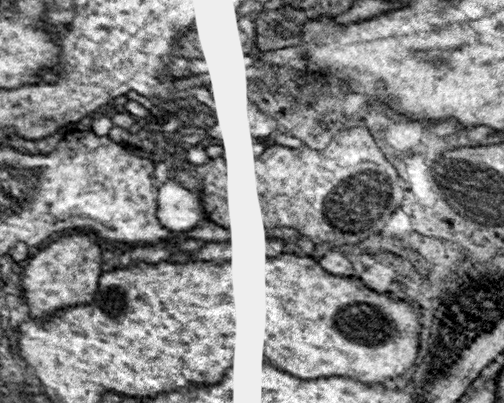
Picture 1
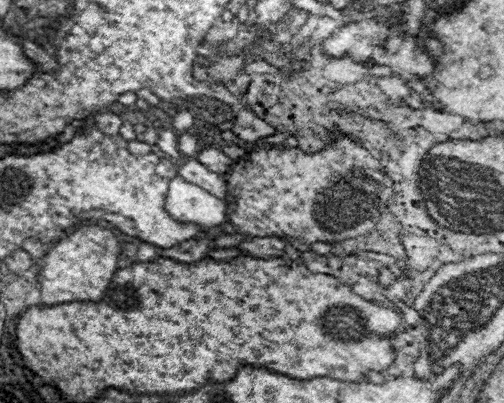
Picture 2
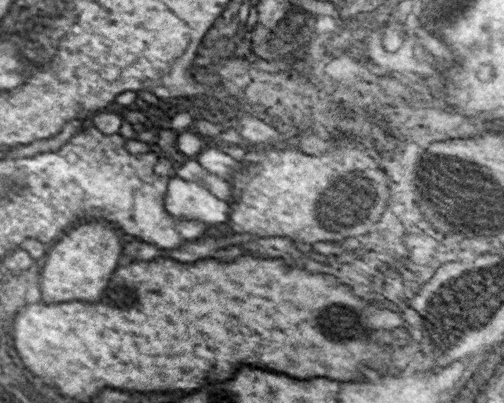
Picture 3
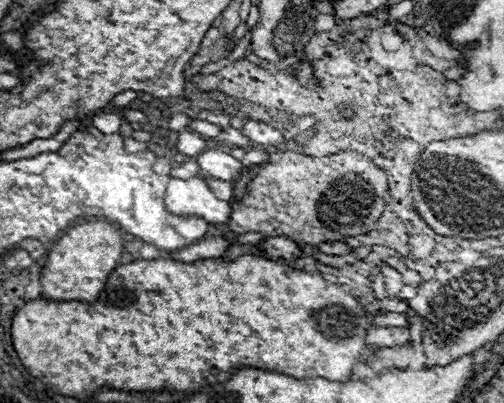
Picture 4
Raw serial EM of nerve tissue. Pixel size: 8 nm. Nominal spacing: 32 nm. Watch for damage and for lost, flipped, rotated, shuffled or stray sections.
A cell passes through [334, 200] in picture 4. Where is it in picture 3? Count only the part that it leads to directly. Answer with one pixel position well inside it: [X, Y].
[328, 198]

